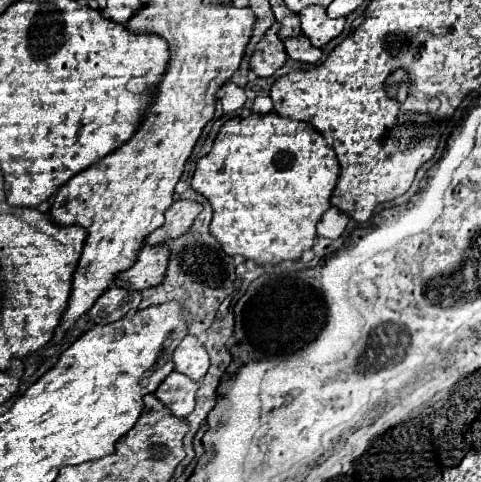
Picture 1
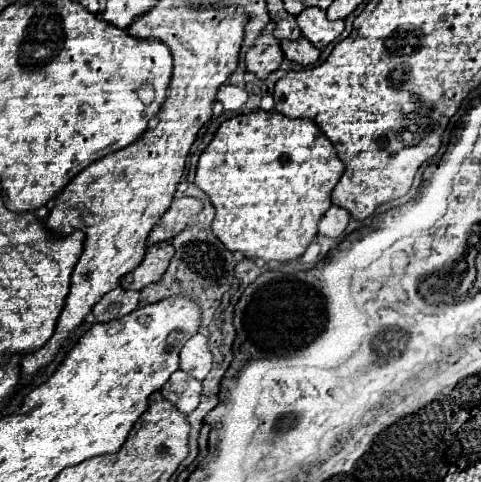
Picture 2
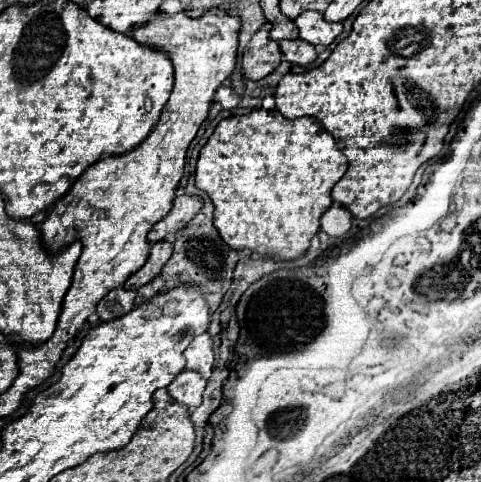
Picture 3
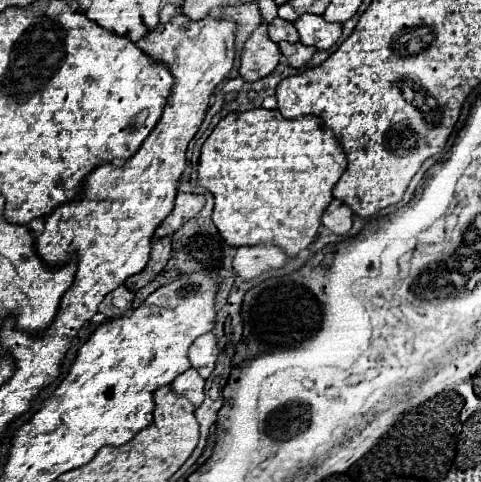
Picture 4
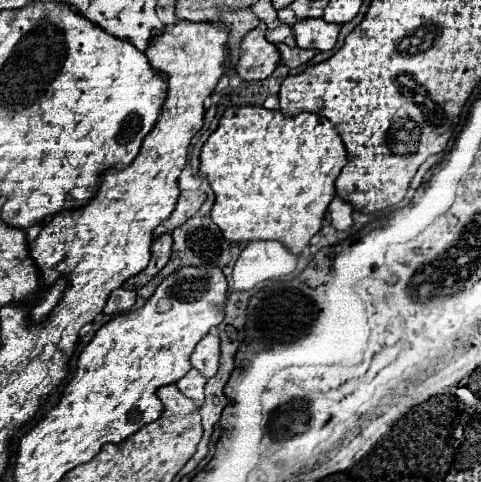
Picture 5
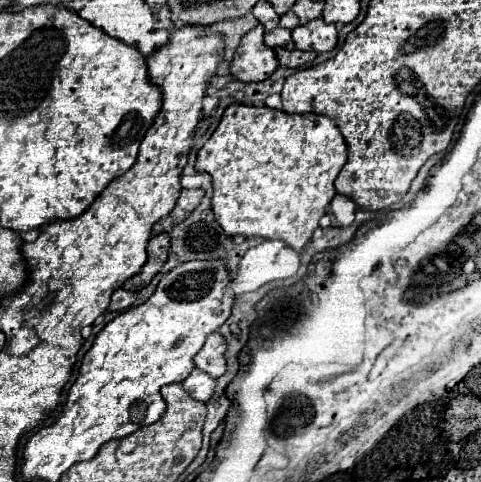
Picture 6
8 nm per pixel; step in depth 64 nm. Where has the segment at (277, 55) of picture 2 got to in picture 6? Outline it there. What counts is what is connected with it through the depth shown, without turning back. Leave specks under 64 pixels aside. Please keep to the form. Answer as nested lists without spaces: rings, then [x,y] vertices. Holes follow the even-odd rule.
[[[258,24],[242,38],[240,46],[234,52],[234,58],[230,62],[230,74],[240,82],[262,82],[278,68],[274,50],[264,44],[262,36],[264,26]]]

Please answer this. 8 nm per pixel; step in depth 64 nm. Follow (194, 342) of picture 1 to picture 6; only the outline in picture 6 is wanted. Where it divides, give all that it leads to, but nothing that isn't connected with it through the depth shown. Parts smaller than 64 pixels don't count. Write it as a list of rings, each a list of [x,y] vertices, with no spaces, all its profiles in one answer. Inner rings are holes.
[[[214,332],[206,338],[204,348],[196,354],[196,366],[208,372],[212,378],[220,378],[226,372],[226,340],[220,332]]]

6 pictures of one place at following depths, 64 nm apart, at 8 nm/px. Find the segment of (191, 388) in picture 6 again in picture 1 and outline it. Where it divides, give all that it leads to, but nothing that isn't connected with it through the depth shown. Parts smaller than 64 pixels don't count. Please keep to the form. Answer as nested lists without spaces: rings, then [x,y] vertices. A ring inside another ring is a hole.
[[[172,372],[160,388],[154,392],[160,402],[164,402],[174,416],[186,418],[194,406],[196,406],[196,392],[198,392],[198,382],[188,378],[186,374]]]

